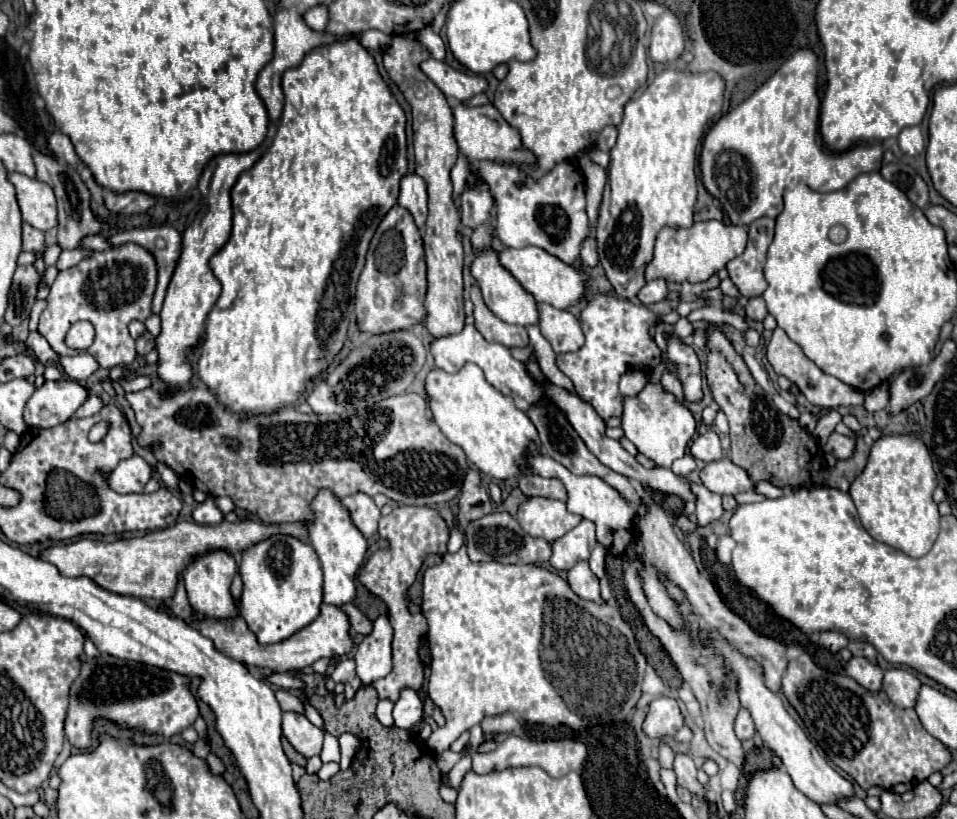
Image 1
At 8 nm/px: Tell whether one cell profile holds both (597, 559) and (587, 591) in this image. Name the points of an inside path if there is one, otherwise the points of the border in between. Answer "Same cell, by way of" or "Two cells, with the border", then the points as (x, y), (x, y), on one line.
Two cells, with the border (588, 561), (590, 568), (592, 569), (592, 572), (594, 572), (594, 574), (596, 574), (596, 576), (599, 579)

